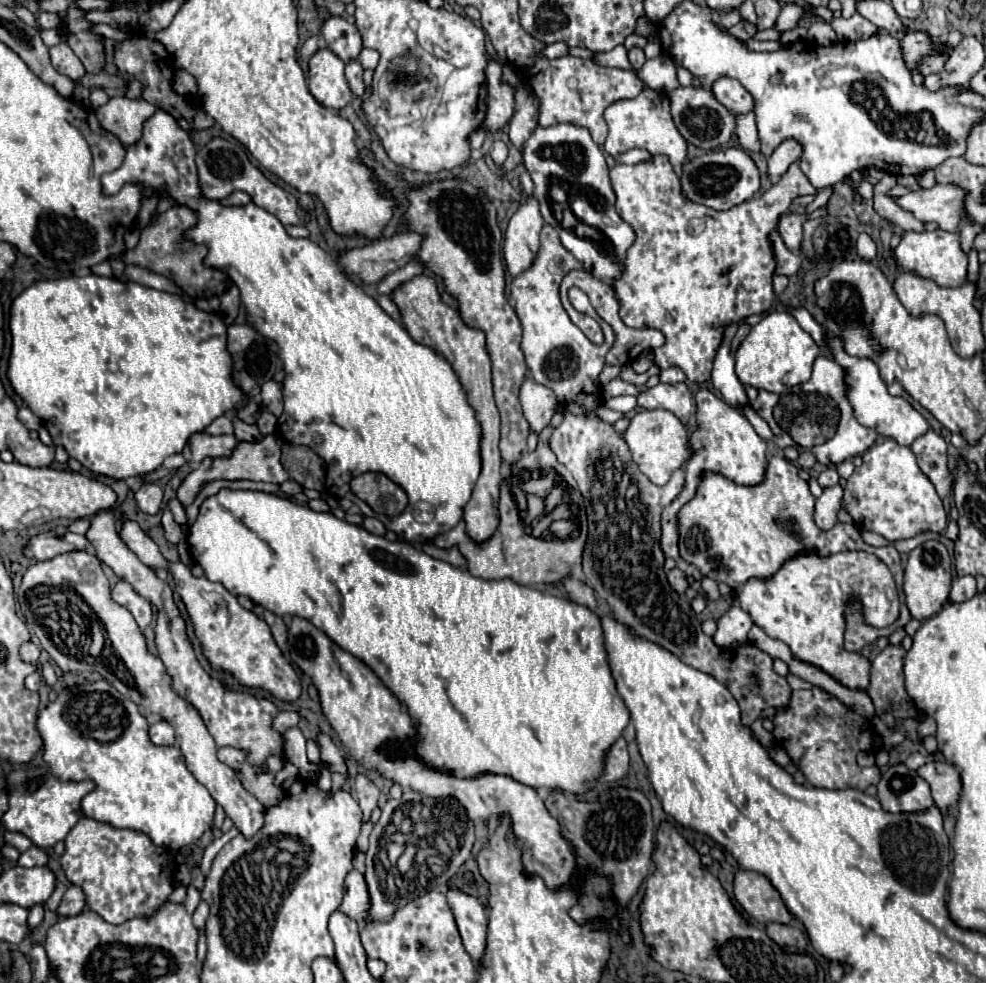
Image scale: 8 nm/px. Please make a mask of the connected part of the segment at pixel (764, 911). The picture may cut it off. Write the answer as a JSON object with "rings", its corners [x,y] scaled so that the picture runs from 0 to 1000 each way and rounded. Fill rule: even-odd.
{"rings":[[[747,886],[743,894],[743,910],[749,921],[770,939],[800,939],[802,929],[782,896],[766,886]]]}

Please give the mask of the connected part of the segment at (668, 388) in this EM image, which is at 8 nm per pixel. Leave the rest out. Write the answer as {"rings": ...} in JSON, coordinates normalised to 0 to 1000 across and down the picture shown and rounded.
{"rings":[[[666,390],[662,396],[650,398],[646,402],[646,412],[652,416],[681,418],[697,432],[703,418],[703,400],[697,396],[695,390],[685,390],[685,392]]]}

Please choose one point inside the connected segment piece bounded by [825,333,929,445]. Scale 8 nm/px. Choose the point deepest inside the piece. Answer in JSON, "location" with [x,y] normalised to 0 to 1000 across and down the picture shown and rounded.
{"location":[907,424]}

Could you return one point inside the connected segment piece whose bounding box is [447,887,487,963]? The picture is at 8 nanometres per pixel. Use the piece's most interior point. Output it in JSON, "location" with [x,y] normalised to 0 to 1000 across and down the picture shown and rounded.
{"location":[478,934]}

